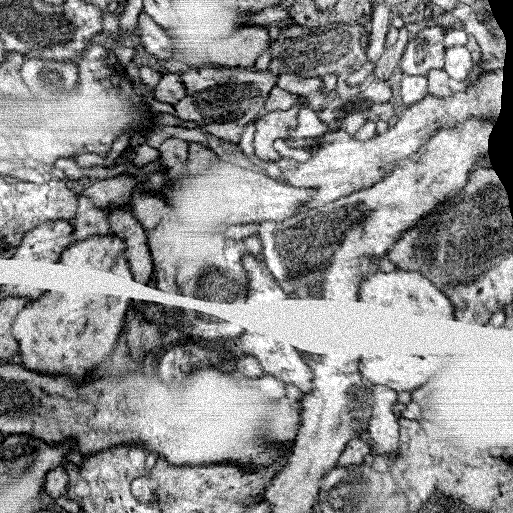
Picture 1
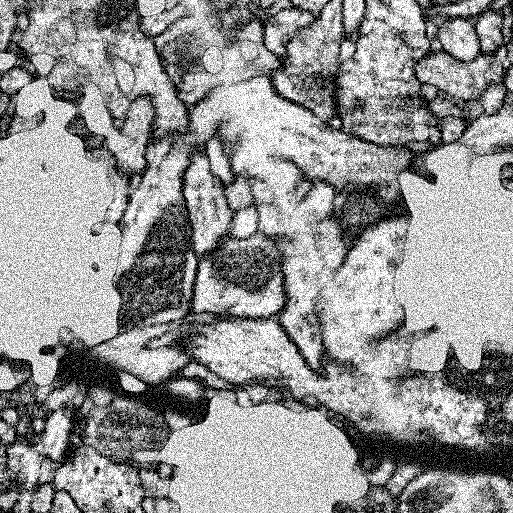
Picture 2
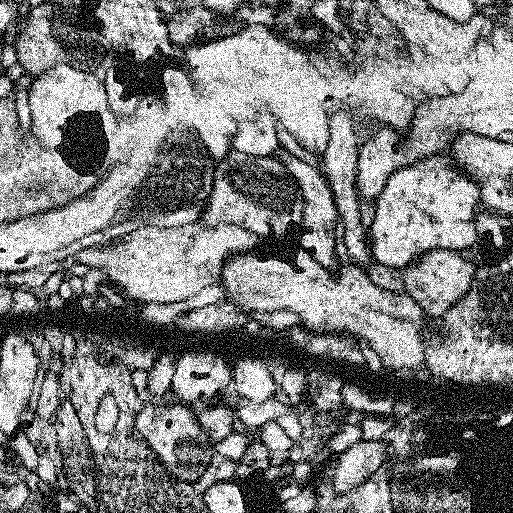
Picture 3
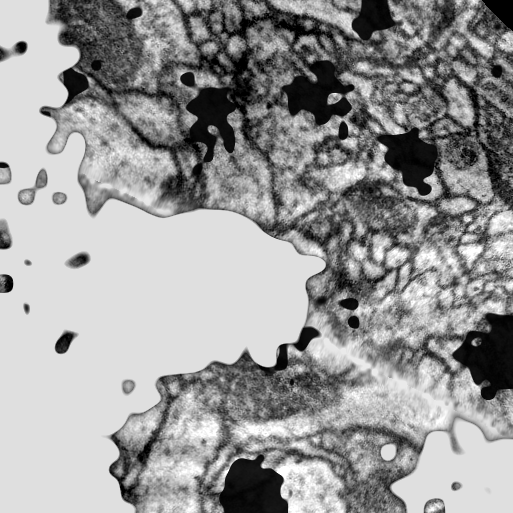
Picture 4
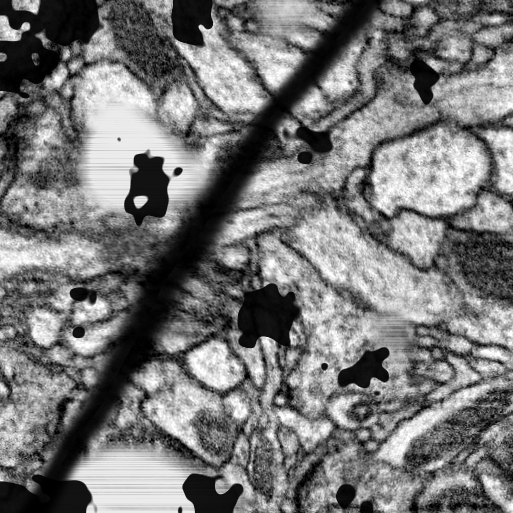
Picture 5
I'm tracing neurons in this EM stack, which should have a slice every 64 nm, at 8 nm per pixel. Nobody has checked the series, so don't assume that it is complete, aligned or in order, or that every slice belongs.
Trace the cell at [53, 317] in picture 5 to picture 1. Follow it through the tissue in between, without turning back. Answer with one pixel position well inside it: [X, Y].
[457, 61]

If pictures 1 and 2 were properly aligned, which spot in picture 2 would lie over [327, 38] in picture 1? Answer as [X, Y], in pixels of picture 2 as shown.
[117, 446]

